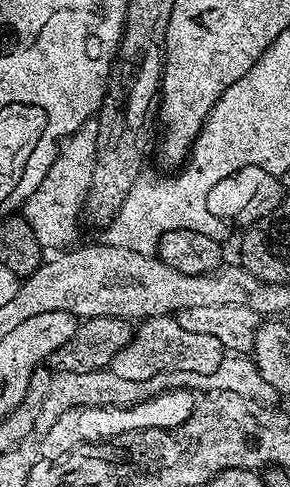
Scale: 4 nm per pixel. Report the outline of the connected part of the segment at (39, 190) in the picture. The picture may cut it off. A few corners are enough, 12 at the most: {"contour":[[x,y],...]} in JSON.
{"contour":[[97,134],[61,142],[20,216],[43,250],[79,240]]}

